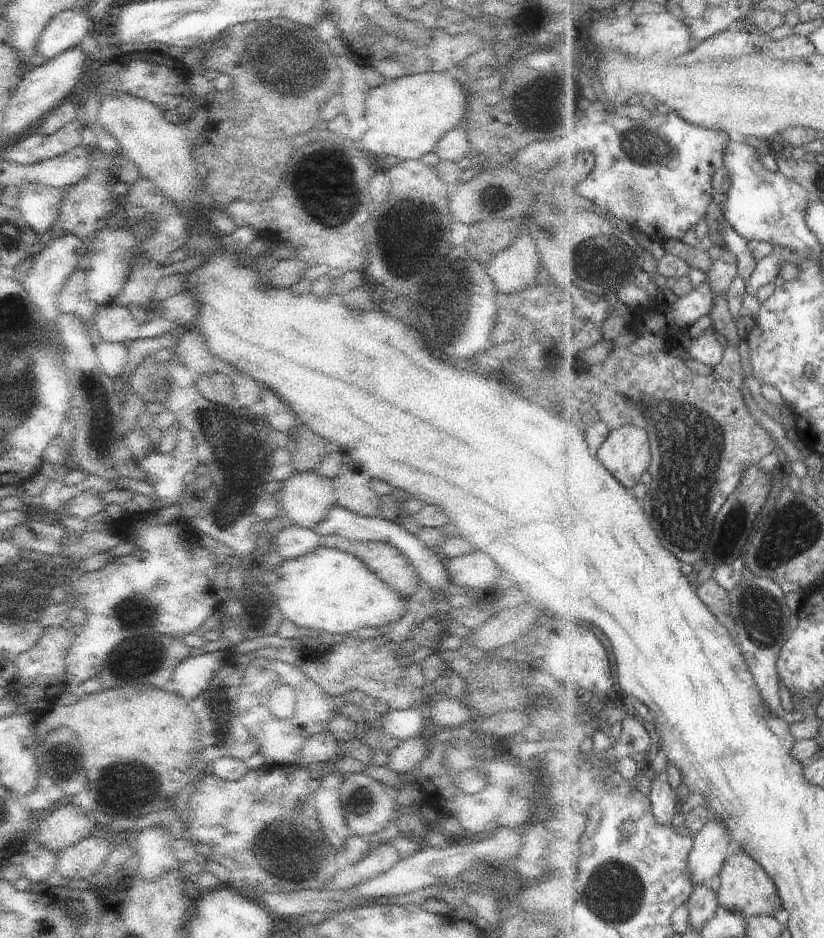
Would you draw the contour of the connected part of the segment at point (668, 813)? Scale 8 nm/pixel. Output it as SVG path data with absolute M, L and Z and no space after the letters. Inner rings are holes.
M664 776L655 777L650 789L652 811L661 824L670 824L671 818L681 811L681 800L677 791L667 782Z

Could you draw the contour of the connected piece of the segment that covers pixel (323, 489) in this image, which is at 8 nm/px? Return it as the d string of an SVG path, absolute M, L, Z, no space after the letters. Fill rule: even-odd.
M318 468L295 473L283 483L284 487L277 494L280 508L290 518L290 523L308 529L317 526L336 504L333 480L319 474Z

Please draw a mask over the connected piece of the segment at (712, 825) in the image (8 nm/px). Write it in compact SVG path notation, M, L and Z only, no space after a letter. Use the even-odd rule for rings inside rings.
M714 815L693 837L694 845L688 856L688 871L695 886L708 883L713 876L720 874L733 847L726 826Z

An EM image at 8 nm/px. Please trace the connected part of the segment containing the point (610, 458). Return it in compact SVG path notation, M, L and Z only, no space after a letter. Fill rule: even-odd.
M621 426L613 430L599 450L599 460L611 474L617 474L623 486L637 486L651 466L647 430L639 426Z

